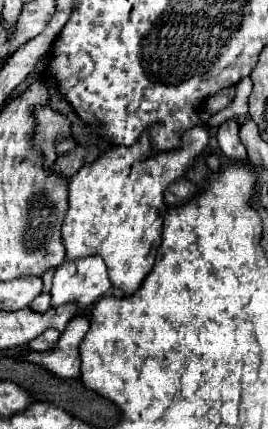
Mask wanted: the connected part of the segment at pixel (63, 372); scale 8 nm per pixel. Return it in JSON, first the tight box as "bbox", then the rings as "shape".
{"bbox":[22,314,88,378],"shape":[[[78,314],[70,320],[66,330],[62,332],[58,346],[50,352],[38,354],[30,352],[28,348],[24,350],[22,358],[46,368],[58,378],[76,378],[80,372],[80,354],[78,354],[78,344],[82,342],[84,334],[88,332],[88,318],[84,314]]]}

